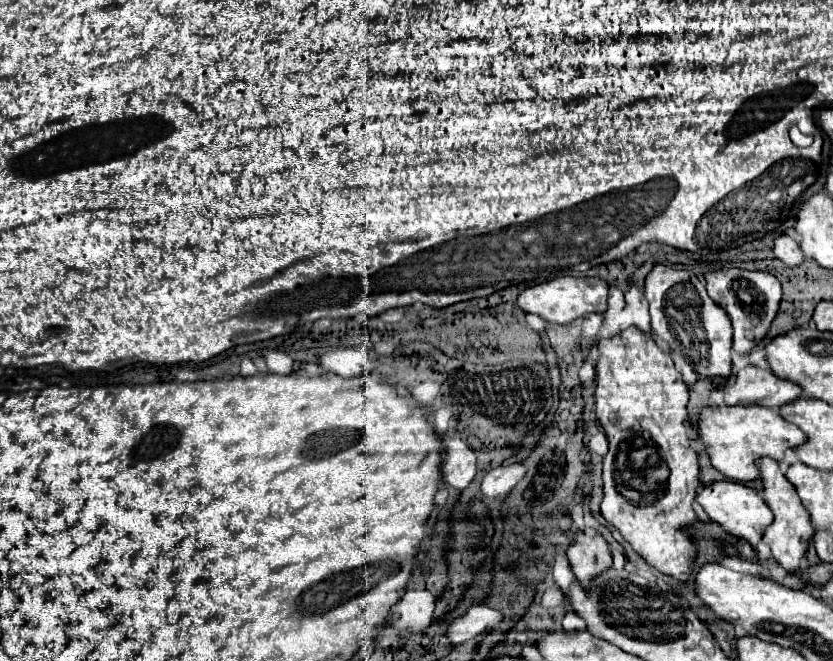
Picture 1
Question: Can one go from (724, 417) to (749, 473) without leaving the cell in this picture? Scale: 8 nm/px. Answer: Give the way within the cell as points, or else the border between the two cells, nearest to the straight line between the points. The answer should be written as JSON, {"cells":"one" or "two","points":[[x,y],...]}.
{"cells":"one","points":[[737,450],[739,465]]}

